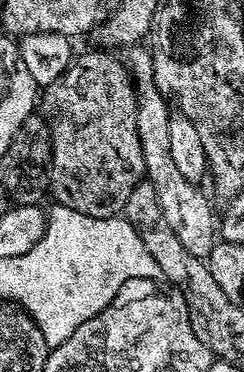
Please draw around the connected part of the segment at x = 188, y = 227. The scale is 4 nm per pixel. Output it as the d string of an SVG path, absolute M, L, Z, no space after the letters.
M133 45L127 48L126 55L128 55L126 66L131 74L136 93L136 128L138 129L138 141L142 147L144 174L147 182L152 183L156 190L163 226L168 227L194 257L207 260L208 254L212 252L214 240L217 238L218 227L214 222L214 215L212 219L212 207L208 204L207 197L199 191L201 188L195 183L186 181L186 177L182 177L182 172L174 166L174 160L170 158L170 121L168 120L170 103L154 85L152 55L144 45Z

